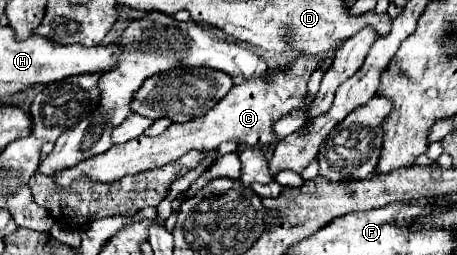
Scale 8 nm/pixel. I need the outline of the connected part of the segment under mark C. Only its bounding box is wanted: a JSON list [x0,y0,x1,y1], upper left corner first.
[52,54,324,188]

